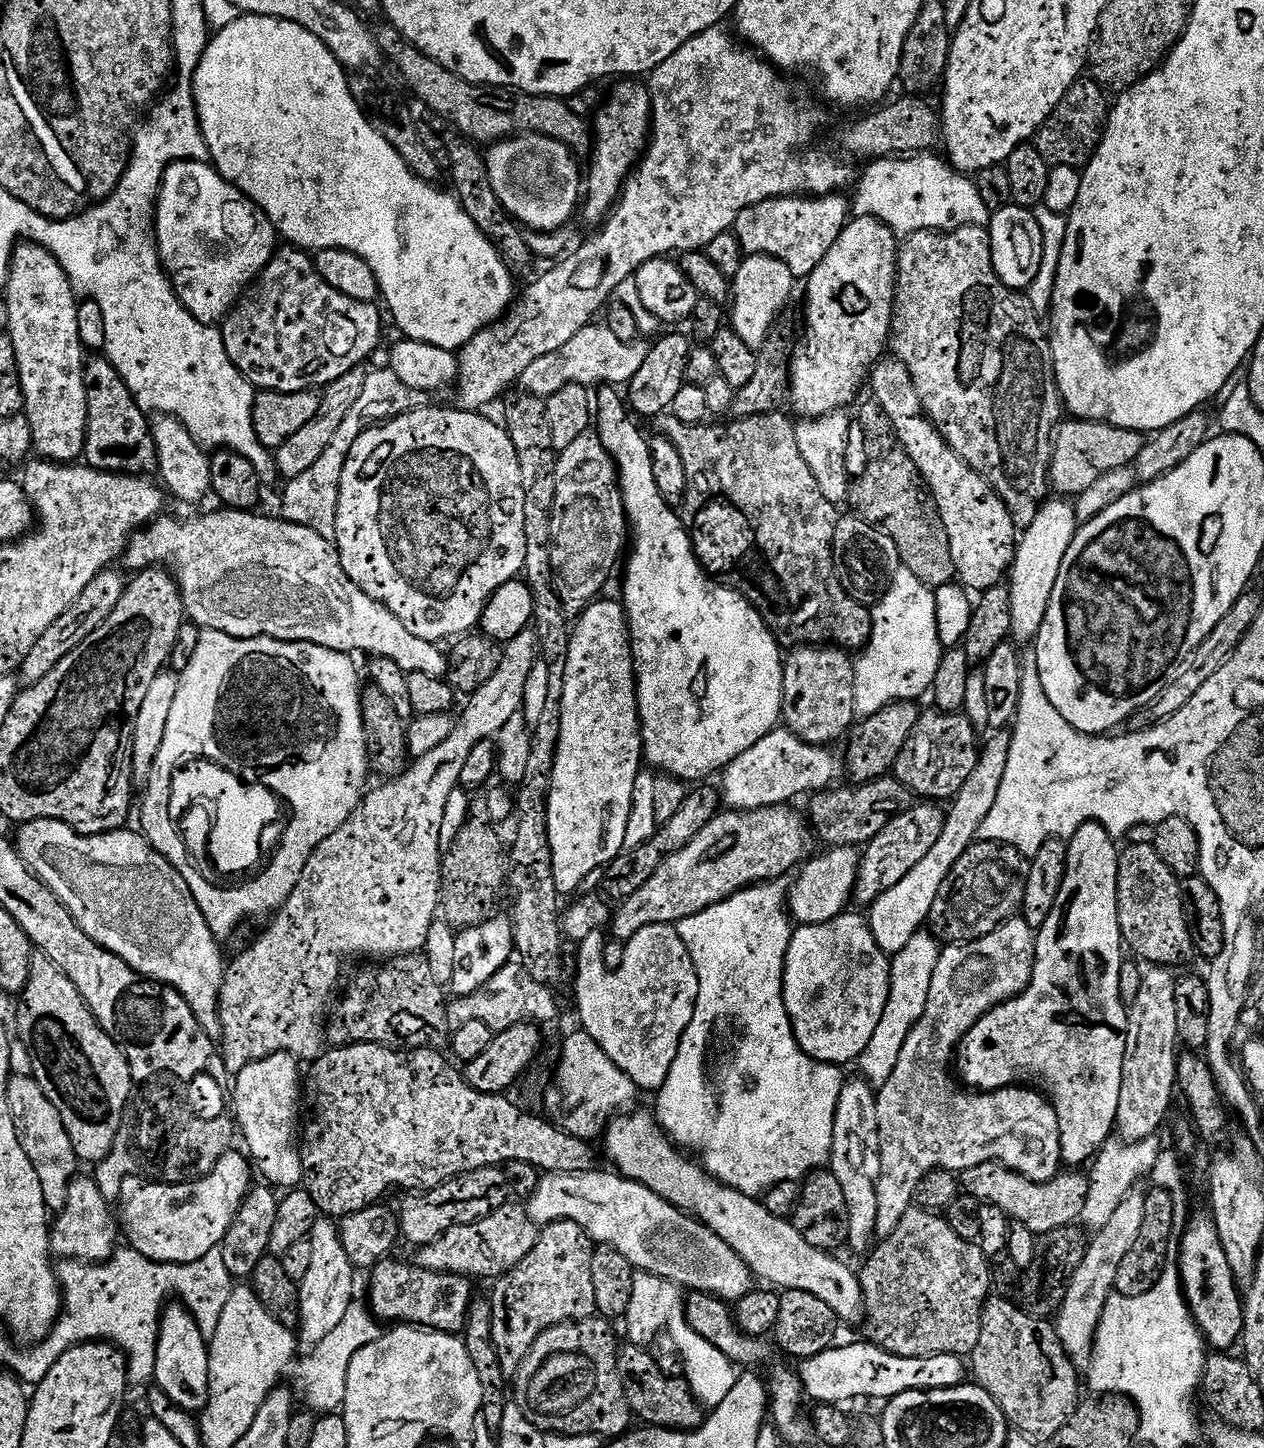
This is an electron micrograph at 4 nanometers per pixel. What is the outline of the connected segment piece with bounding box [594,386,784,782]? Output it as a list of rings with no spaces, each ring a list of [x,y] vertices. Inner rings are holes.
[[[612,386],[601,387],[597,392],[600,393],[595,393],[594,396],[594,432],[595,435],[600,437],[602,446],[606,451],[608,451],[608,453],[610,453],[612,456],[612,462],[616,465],[616,474],[618,477],[621,502],[624,504],[624,514],[627,519],[627,527],[630,529],[630,544],[632,540],[632,557],[629,558],[628,569],[626,569],[624,572],[624,596],[622,595],[622,603],[624,606],[624,612],[628,616],[628,634],[632,642],[632,659],[634,661],[634,671],[636,673],[636,709],[640,712],[640,742],[642,745],[642,756],[647,763],[649,760],[649,762],[653,764],[651,767],[655,769],[657,773],[676,777],[676,779],[683,782],[690,782],[690,780],[700,780],[696,782],[704,782],[709,779],[707,776],[714,775],[713,777],[715,777],[717,774],[723,773],[728,764],[730,762],[734,762],[734,758],[738,758],[742,754],[746,754],[746,750],[750,750],[750,746],[754,746],[754,742],[762,742],[762,738],[766,738],[766,734],[781,723],[782,709],[784,706],[784,660],[782,659],[782,649],[772,636],[770,629],[764,625],[764,619],[758,615],[756,609],[753,608],[752,605],[749,604],[739,592],[734,591],[732,588],[724,587],[723,584],[717,582],[715,579],[710,578],[708,573],[700,567],[700,561],[696,559],[696,551],[692,549],[692,540],[688,536],[688,529],[684,527],[683,519],[681,519],[681,517],[678,515],[675,507],[667,504],[662,494],[659,493],[657,483],[654,482],[649,437],[647,435],[643,436],[643,434],[640,433],[639,426],[635,424],[637,421],[634,419],[633,413],[630,411],[629,405],[622,399],[621,393],[619,396],[619,394],[616,393],[619,391]]]

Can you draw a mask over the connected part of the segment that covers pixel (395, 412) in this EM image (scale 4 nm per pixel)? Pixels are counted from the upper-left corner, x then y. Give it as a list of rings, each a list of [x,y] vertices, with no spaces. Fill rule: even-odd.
[[[391,368],[369,371],[363,380],[362,393],[347,411],[346,418],[343,419],[342,425],[330,440],[329,446],[322,452],[321,457],[305,473],[285,483],[281,512],[283,519],[314,530],[326,544],[335,543],[341,474],[354,441],[357,440],[368,423],[392,419],[414,410],[426,410],[431,406],[432,398],[429,393],[416,391],[412,387],[406,386]]]

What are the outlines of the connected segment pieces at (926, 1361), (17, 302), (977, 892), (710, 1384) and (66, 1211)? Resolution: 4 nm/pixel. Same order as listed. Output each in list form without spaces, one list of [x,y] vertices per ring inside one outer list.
[[[870,1342],[864,1344],[835,1345],[818,1355],[801,1363],[798,1371],[798,1380],[803,1393],[813,1399],[815,1403],[823,1403],[829,1406],[839,1405],[838,1402],[846,1402],[856,1396],[876,1398],[884,1402],[906,1392],[928,1391],[930,1389],[954,1388],[963,1383],[966,1376],[966,1366],[963,1359],[954,1355],[930,1355],[918,1358],[902,1358],[892,1355],[884,1349],[877,1348]]]
[[[21,242],[12,249],[12,267],[8,269],[8,287],[6,289],[6,299],[8,301],[8,327],[6,335],[12,340],[14,354],[16,355],[17,370],[21,390],[24,392],[23,413],[28,417],[30,430],[32,431],[32,446],[37,457],[49,462],[76,462],[83,457],[84,443],[86,442],[86,426],[88,425],[88,415],[86,414],[86,386],[84,385],[84,366],[86,363],[86,349],[80,343],[78,334],[78,296],[73,292],[72,284],[68,276],[62,270],[62,266],[46,249],[37,244]]]
[[[974,842],[965,852],[962,854],[962,858],[958,858],[958,862],[954,862],[954,866],[950,870],[950,874],[946,874],[946,882],[942,882],[942,886],[938,886],[938,898],[934,898],[934,906],[930,910],[926,921],[927,931],[932,931],[938,939],[941,940],[941,945],[951,946],[954,944],[969,944],[975,940],[980,940],[986,934],[990,934],[996,927],[1006,920],[1011,920],[1017,915],[1018,909],[1024,902],[1024,877],[1025,873],[1022,871],[1021,857],[1017,855],[1013,849],[1007,846],[1001,846],[995,842]]]
[[[637,1275],[632,1281],[630,1306],[626,1317],[629,1341],[635,1345],[640,1340],[652,1340],[652,1332],[656,1332],[656,1328],[660,1328],[660,1324],[672,1324],[667,1339],[680,1351],[680,1356],[684,1359],[685,1373],[683,1372],[683,1375],[688,1381],[688,1389],[705,1409],[711,1410],[720,1405],[722,1398],[726,1398],[726,1394],[730,1394],[730,1390],[734,1390],[738,1372],[732,1361],[726,1358],[726,1354],[722,1354],[722,1350],[710,1346],[710,1342],[706,1342],[706,1338],[694,1334],[694,1330],[690,1330],[684,1317],[684,1301],[685,1297],[682,1295],[681,1289],[661,1276]]]
[[[84,1174],[70,1182],[66,1202],[62,1210],[55,1213],[50,1224],[50,1252],[60,1260],[78,1260],[81,1264],[103,1264],[118,1247],[118,1220],[108,1209],[104,1192]]]

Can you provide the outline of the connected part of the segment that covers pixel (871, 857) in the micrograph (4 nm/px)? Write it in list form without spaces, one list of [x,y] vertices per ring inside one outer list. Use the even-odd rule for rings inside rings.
[[[916,802],[907,812],[895,816],[882,831],[863,849],[860,857],[860,870],[854,881],[854,900],[864,906],[871,906],[873,902],[890,886],[898,886],[926,854],[938,842],[938,838],[944,829],[946,812],[943,807],[932,802]],[[941,808],[941,809],[940,809]]]

